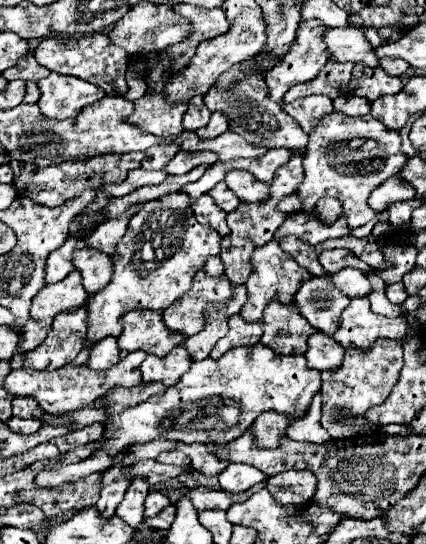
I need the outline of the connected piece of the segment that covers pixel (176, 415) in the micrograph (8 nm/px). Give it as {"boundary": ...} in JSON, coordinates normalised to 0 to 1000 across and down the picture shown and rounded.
{"boundary":[[[615,632],[592,640],[545,640],[512,662],[488,654],[484,662],[451,665],[427,699],[408,706],[408,713],[394,713],[380,728],[357,728],[343,739],[296,750],[277,765],[258,765],[258,779],[244,779],[244,798],[230,809],[239,824],[192,849],[160,853],[136,864],[89,868],[80,890],[89,897],[136,897],[211,871],[239,871],[263,857],[277,831],[310,816],[343,816],[371,805],[423,813],[540,813],[568,801],[592,772],[620,754],[653,754],[695,768],[714,765],[714,754],[728,750],[732,728],[746,717],[751,684],[723,676],[709,651],[648,651]]]}

